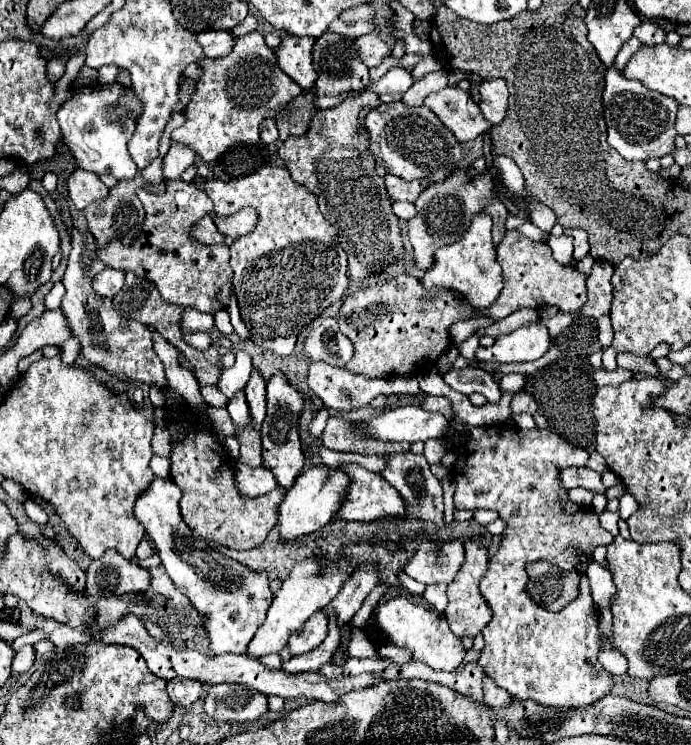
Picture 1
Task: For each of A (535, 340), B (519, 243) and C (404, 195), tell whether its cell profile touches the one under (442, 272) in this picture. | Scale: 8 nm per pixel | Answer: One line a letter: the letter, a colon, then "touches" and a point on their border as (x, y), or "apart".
A: apart
B: touches (502, 276)
C: apart

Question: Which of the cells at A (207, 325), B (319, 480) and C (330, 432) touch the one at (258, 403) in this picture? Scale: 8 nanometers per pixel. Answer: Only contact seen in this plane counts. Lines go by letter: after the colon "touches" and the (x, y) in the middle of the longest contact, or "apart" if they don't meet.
A: apart
B: apart
C: apart

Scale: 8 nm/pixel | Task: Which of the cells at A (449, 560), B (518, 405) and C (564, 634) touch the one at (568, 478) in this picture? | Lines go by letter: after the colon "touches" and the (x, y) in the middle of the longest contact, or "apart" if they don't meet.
A: apart
B: apart
C: touches (566, 468)

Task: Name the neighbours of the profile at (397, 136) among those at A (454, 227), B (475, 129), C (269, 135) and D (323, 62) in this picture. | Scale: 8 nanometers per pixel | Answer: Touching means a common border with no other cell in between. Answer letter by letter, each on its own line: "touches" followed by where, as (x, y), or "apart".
A: touches (447, 177)
B: touches (443, 123)
C: apart
D: apart

